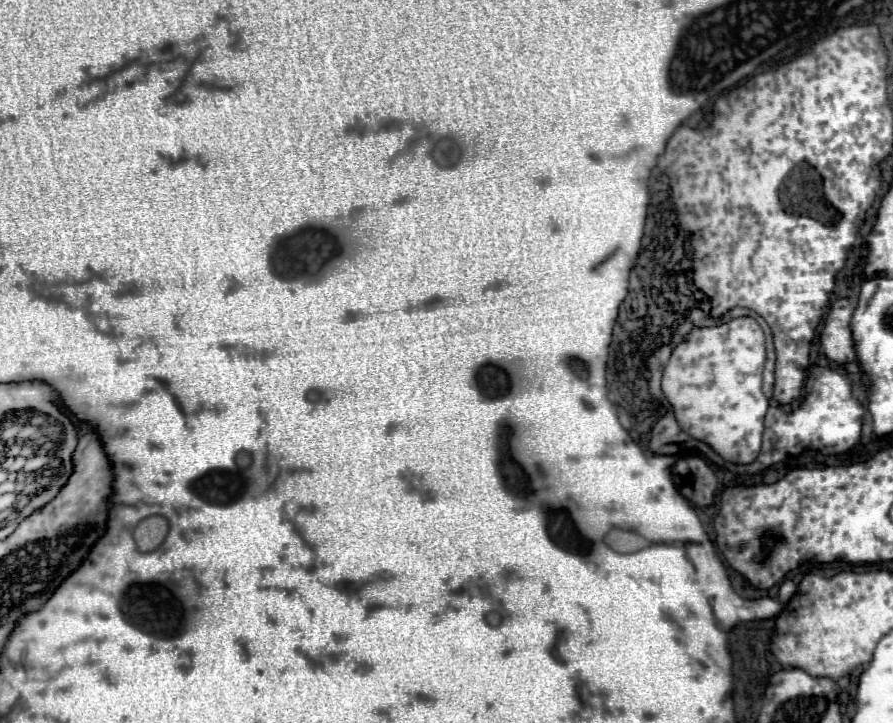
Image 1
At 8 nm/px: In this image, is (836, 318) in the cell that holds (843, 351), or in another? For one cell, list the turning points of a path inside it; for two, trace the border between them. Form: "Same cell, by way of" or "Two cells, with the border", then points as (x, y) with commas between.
Same cell, by way of (840, 333)

